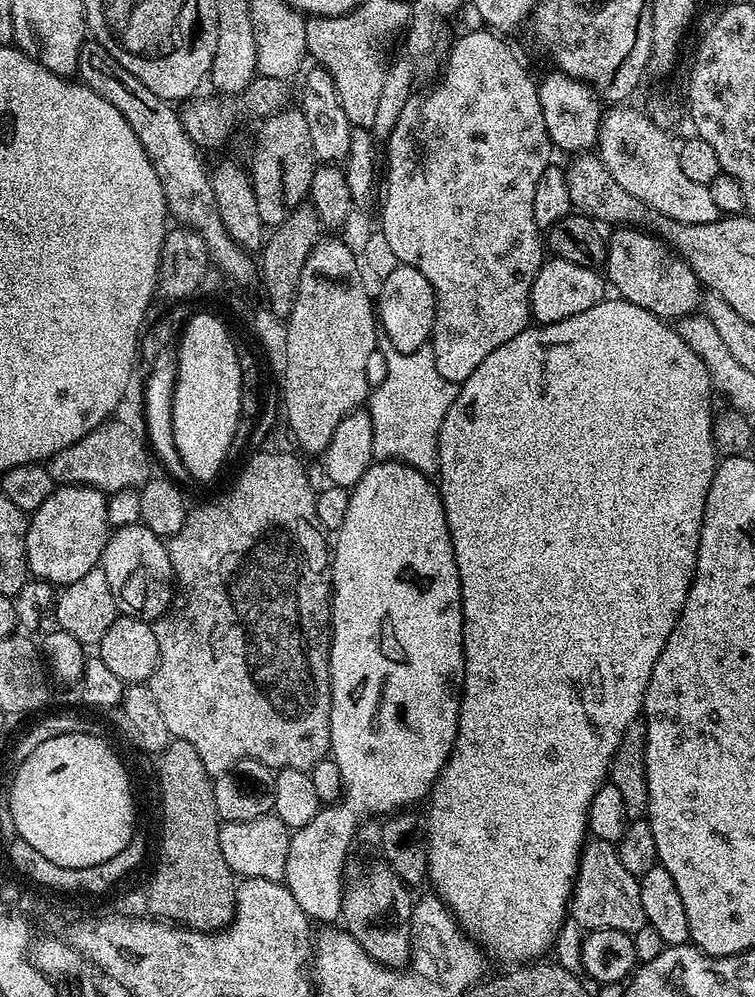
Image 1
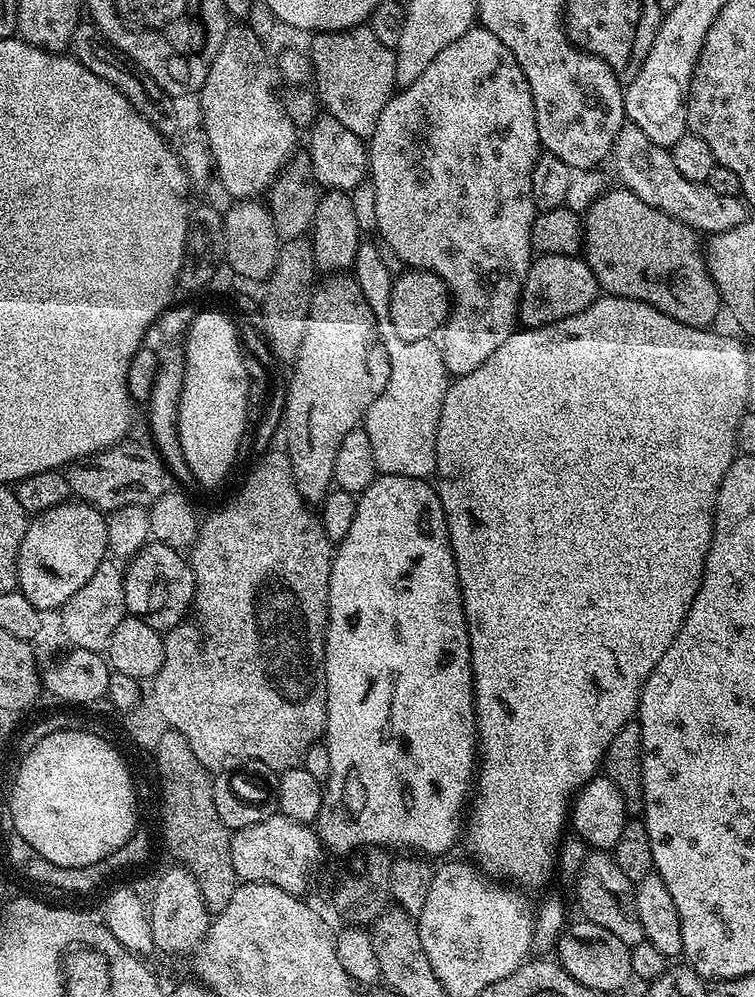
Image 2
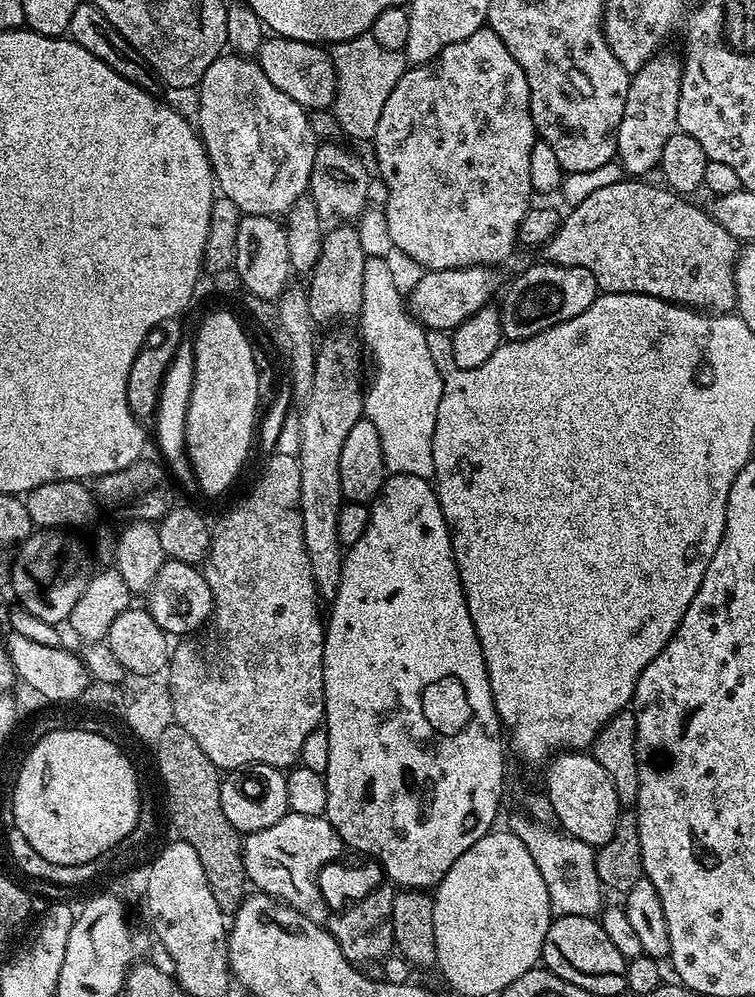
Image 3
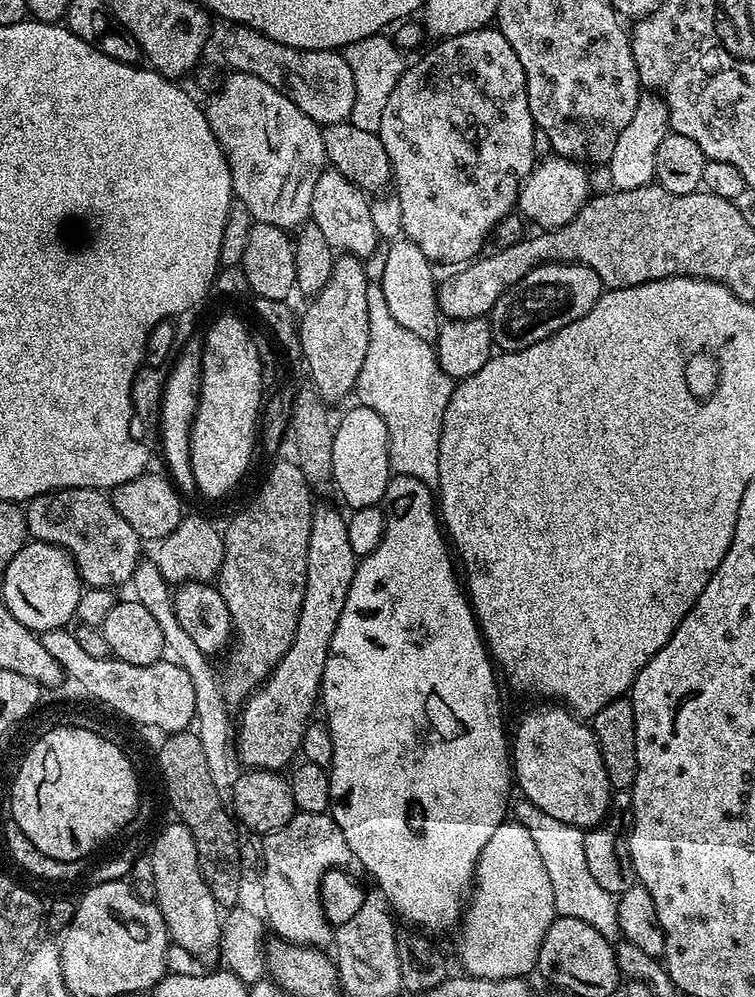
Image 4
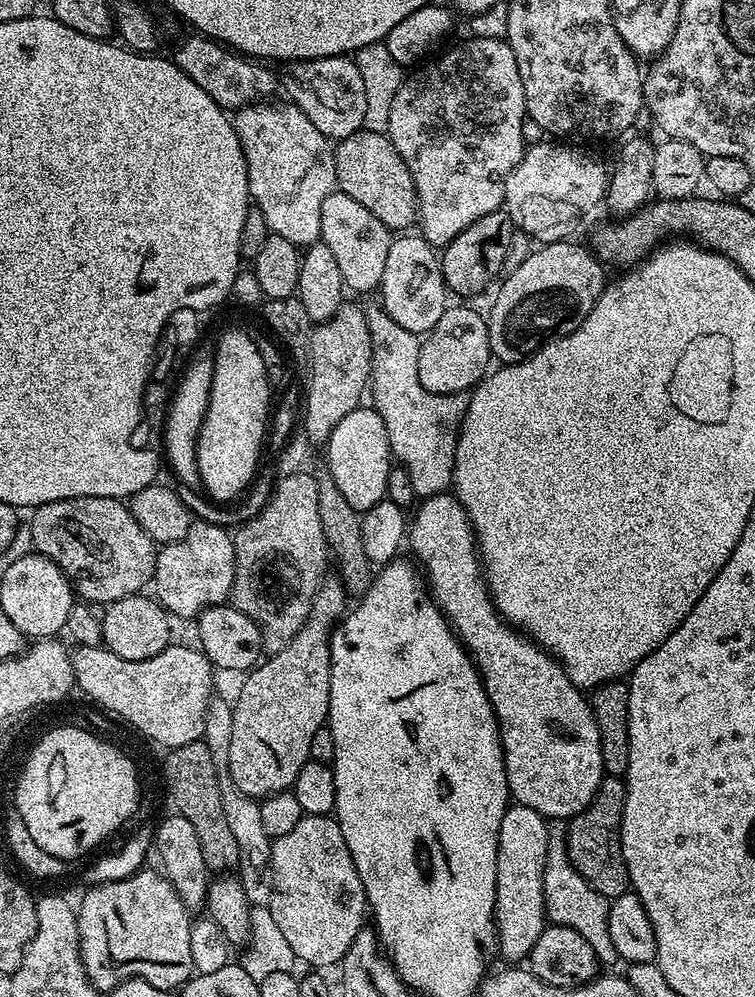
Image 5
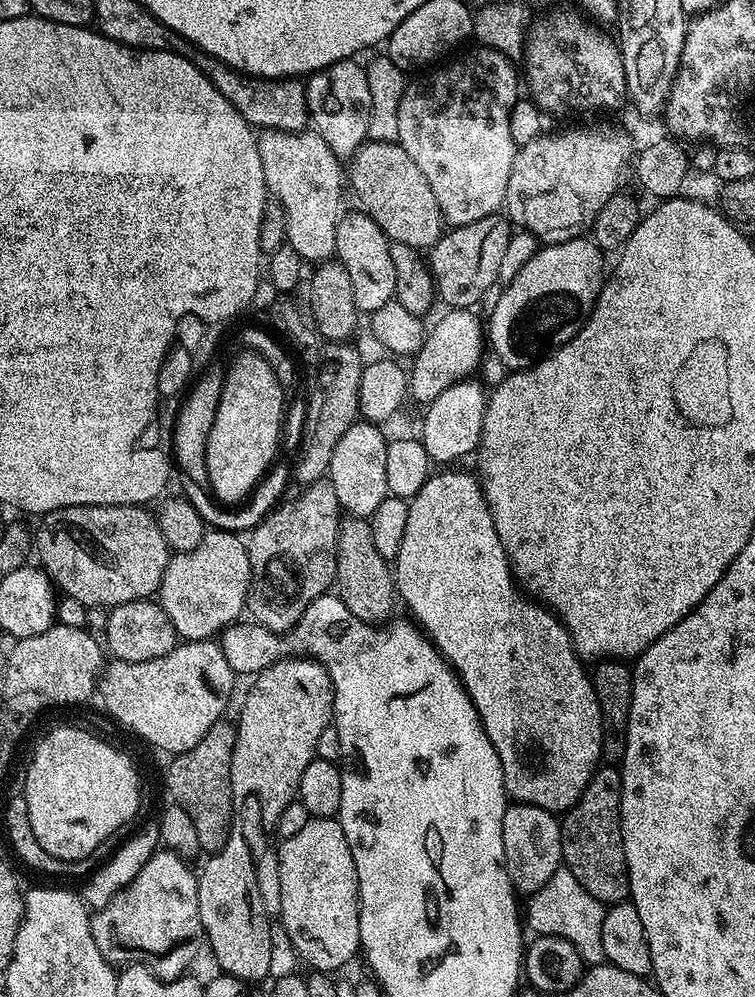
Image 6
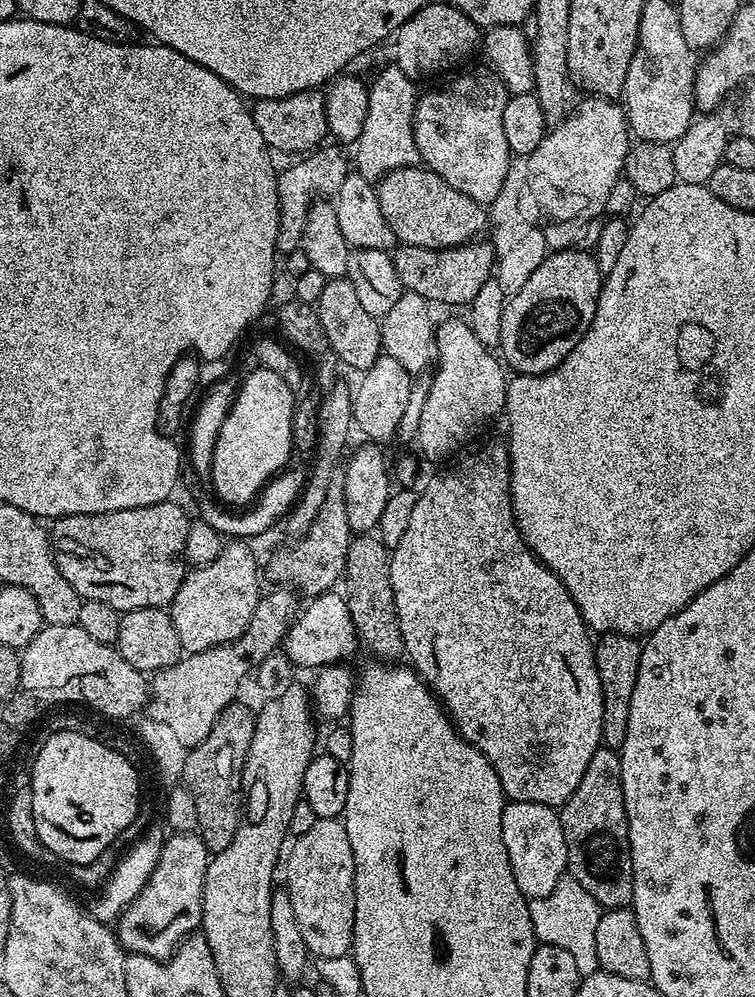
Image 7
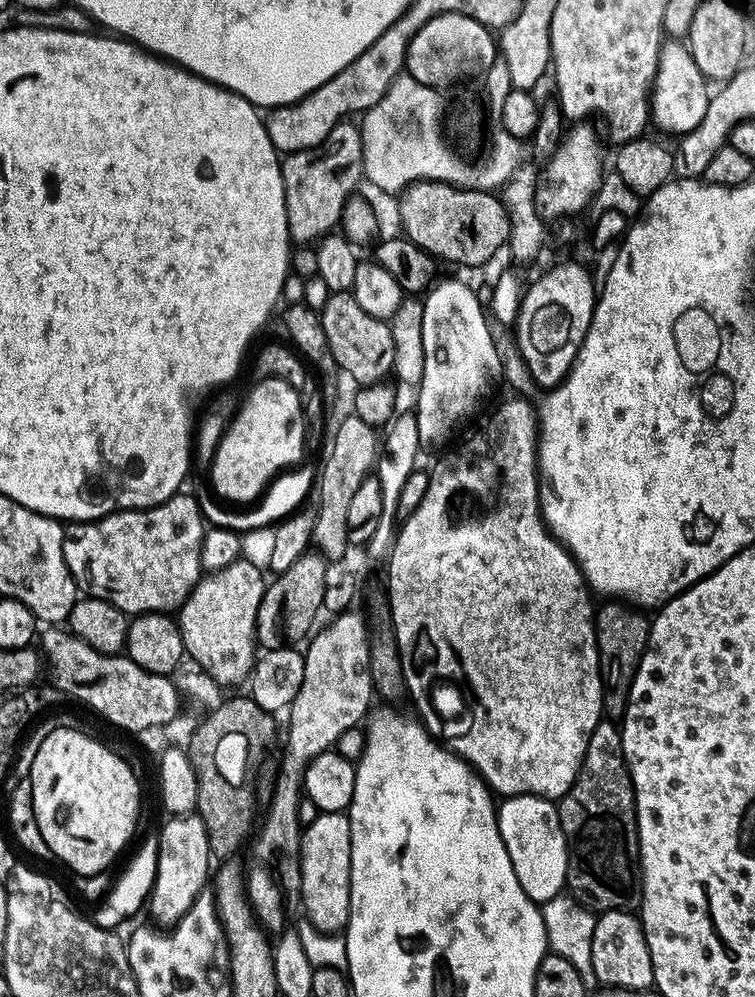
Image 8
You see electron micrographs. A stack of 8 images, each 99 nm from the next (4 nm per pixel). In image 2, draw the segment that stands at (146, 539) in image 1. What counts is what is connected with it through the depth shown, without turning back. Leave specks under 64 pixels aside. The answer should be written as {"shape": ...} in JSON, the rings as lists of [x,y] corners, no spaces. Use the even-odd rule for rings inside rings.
{"shape":[[[149,542],[127,561],[124,568],[128,615],[144,620],[146,626],[161,634],[181,623],[189,615],[196,599],[196,579],[192,565],[180,556],[183,555],[177,549]]]}

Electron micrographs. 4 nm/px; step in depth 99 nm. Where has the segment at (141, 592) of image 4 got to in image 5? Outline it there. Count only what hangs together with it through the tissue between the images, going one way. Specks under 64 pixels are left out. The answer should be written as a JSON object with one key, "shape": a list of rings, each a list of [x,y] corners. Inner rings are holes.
{"shape":[[[220,696],[213,697],[211,703],[208,704],[202,739],[214,760],[216,777],[219,780],[219,792],[222,794],[222,810],[224,810],[226,822],[229,823],[229,829],[233,831],[234,840],[238,842],[241,855],[245,858],[247,865],[265,869],[272,859],[272,838],[265,834],[263,829],[259,803],[253,797],[248,797],[244,792],[238,791],[229,776],[228,762],[232,729],[231,703],[226,702]]]}

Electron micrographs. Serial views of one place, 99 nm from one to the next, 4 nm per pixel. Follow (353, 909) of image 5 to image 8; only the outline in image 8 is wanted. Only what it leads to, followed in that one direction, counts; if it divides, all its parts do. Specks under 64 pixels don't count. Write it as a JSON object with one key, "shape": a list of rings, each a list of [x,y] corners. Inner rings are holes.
{"shape":[[[343,812],[316,815],[300,837],[300,904],[308,911],[307,923],[318,930],[343,933],[350,910],[350,822]]]}

